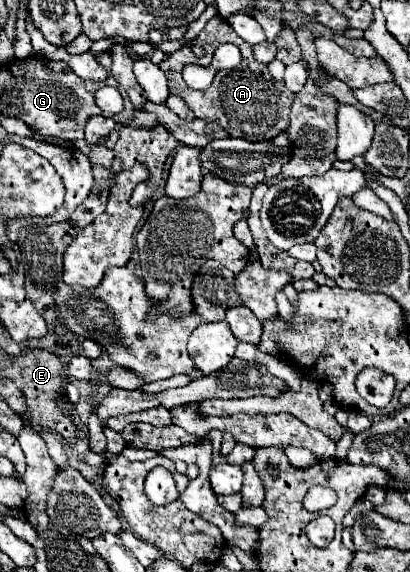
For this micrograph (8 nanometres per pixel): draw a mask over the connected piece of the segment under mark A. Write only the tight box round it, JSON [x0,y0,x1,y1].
[159,16,295,142]

